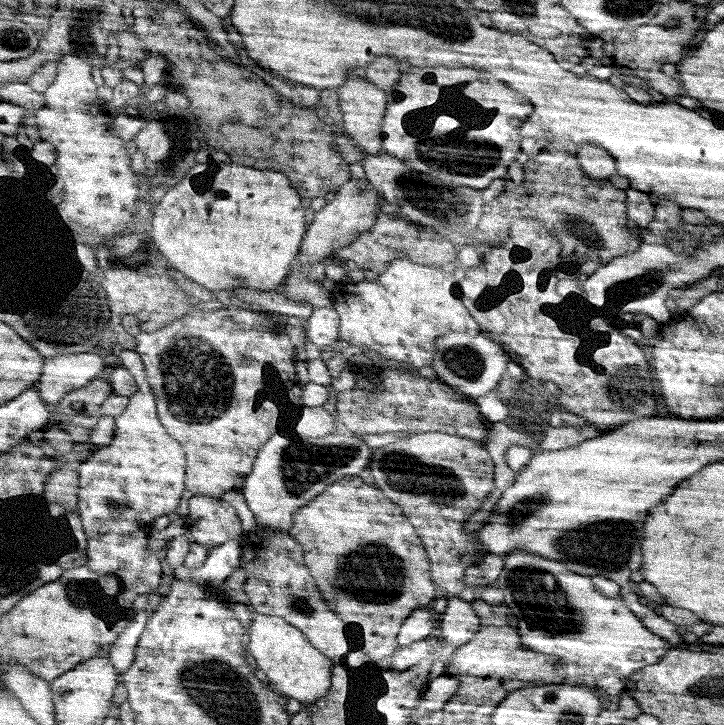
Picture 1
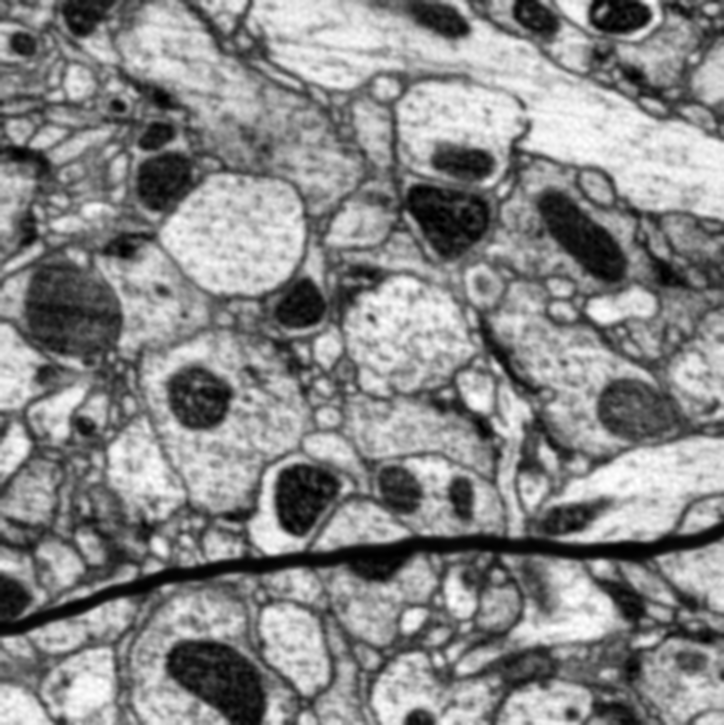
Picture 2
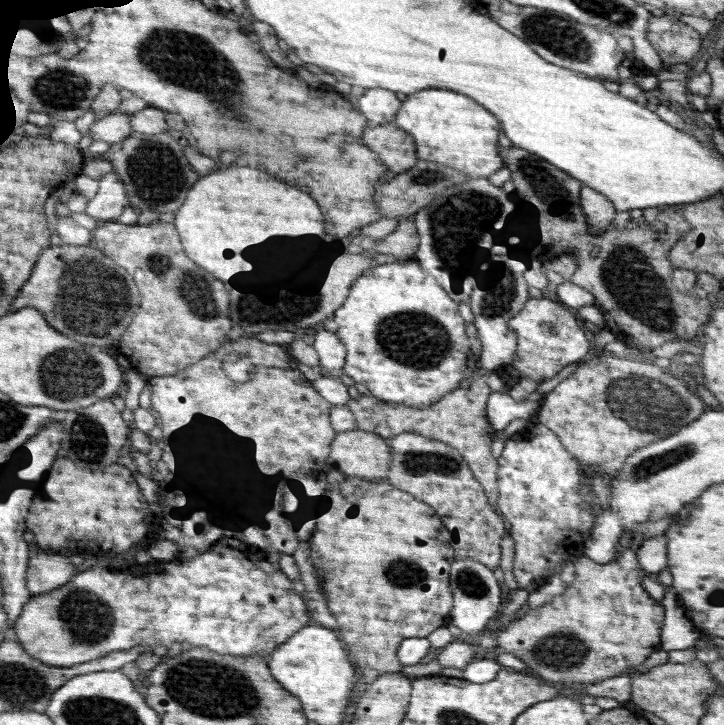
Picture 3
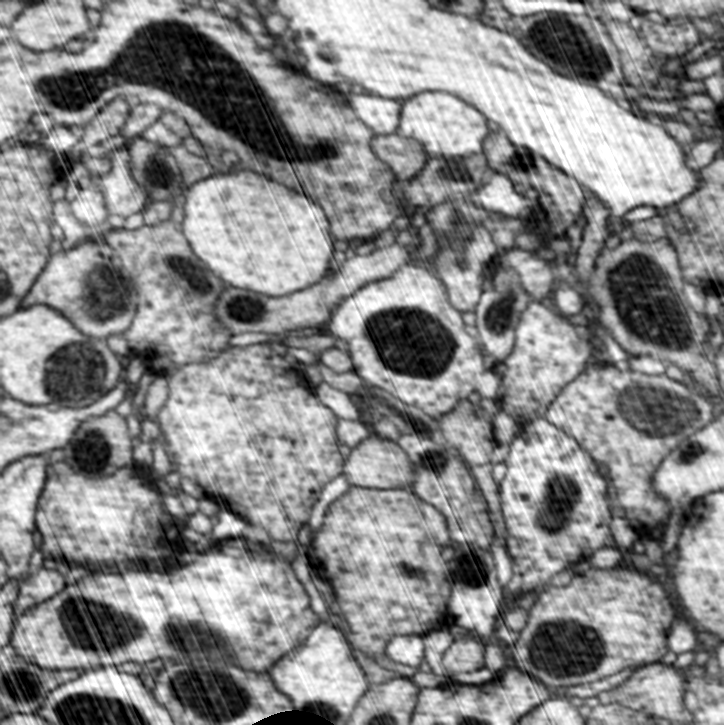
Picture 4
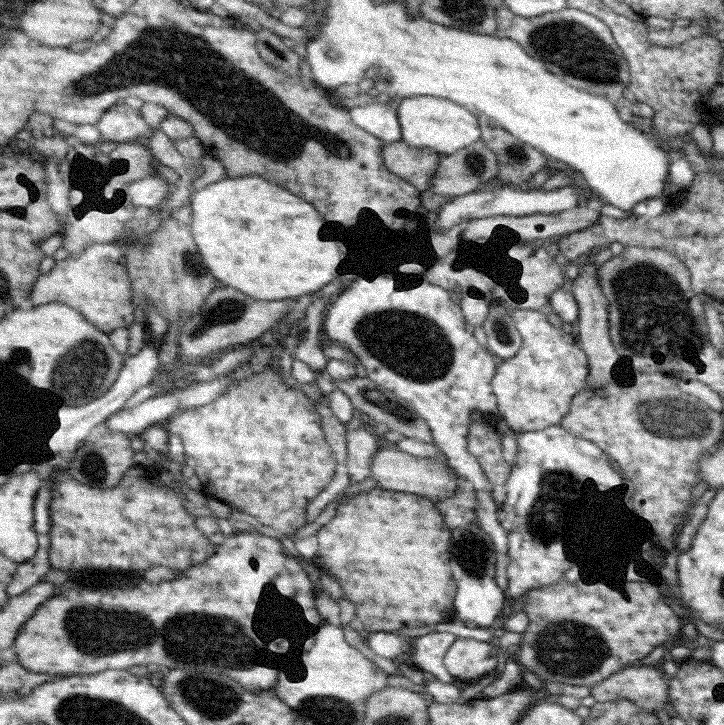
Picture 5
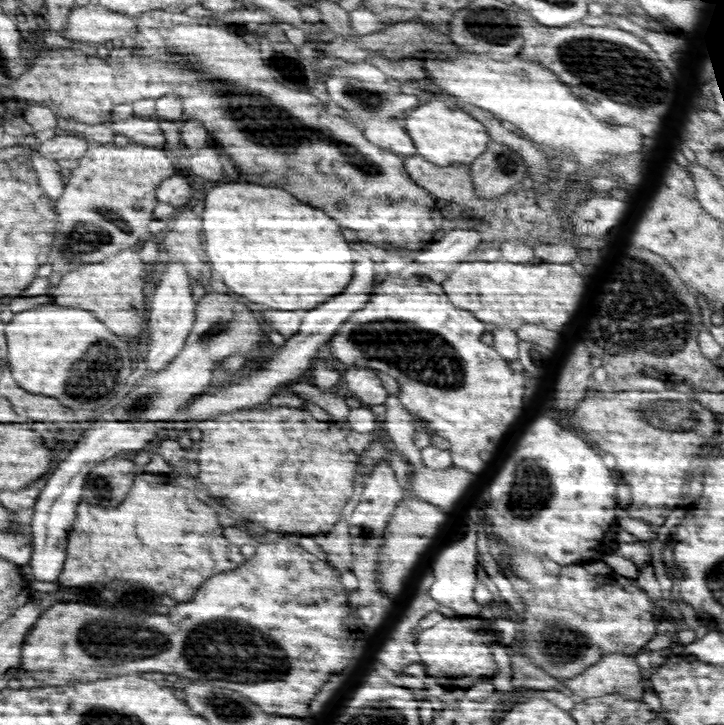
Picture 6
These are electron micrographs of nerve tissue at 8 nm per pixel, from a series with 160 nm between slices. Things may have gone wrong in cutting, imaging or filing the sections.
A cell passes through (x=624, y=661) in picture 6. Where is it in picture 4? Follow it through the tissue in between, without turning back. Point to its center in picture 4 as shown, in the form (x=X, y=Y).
(x=658, y=690)

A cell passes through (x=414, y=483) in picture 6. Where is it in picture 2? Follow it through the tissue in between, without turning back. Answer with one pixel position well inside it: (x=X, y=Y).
(x=334, y=449)

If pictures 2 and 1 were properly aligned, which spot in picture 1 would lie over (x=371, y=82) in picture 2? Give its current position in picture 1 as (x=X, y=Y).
(x=371, y=79)

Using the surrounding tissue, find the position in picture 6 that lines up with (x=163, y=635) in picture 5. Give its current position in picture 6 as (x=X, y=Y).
(x=178, y=643)

